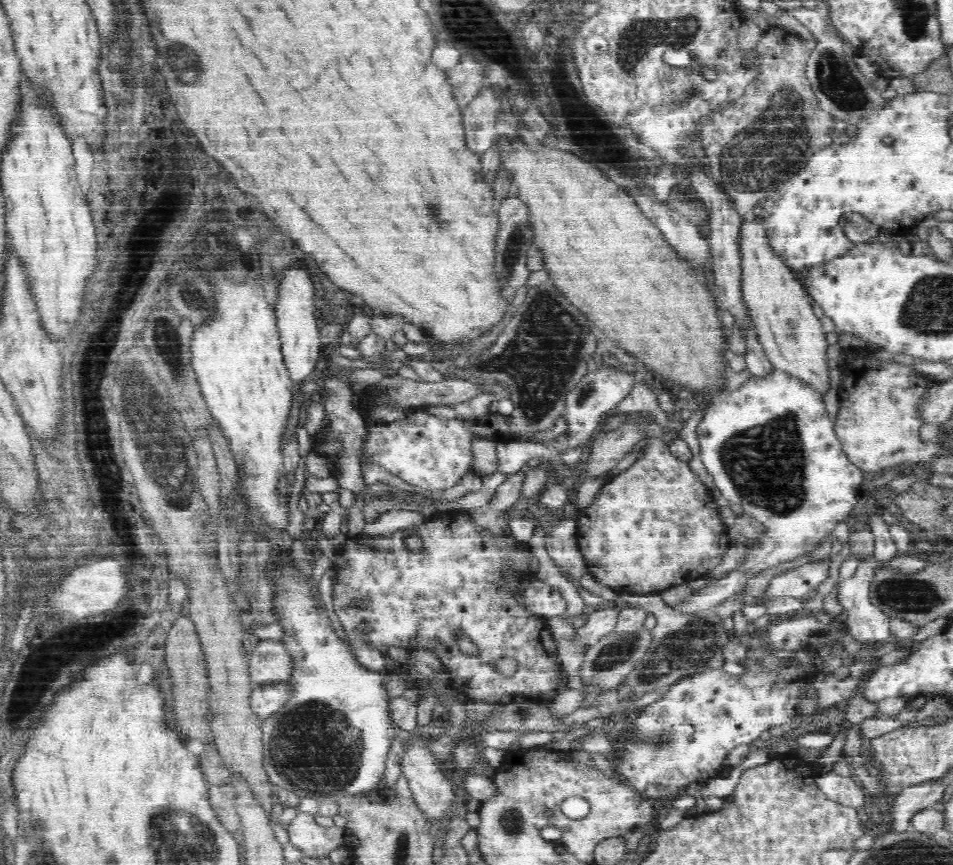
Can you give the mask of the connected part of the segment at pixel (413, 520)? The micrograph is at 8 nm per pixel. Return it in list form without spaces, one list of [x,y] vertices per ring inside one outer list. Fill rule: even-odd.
[[[389,510],[385,512],[374,523],[366,523],[361,535],[372,538],[374,536],[396,535],[398,530],[408,530],[408,528],[418,528],[427,519],[418,511],[409,510]]]

